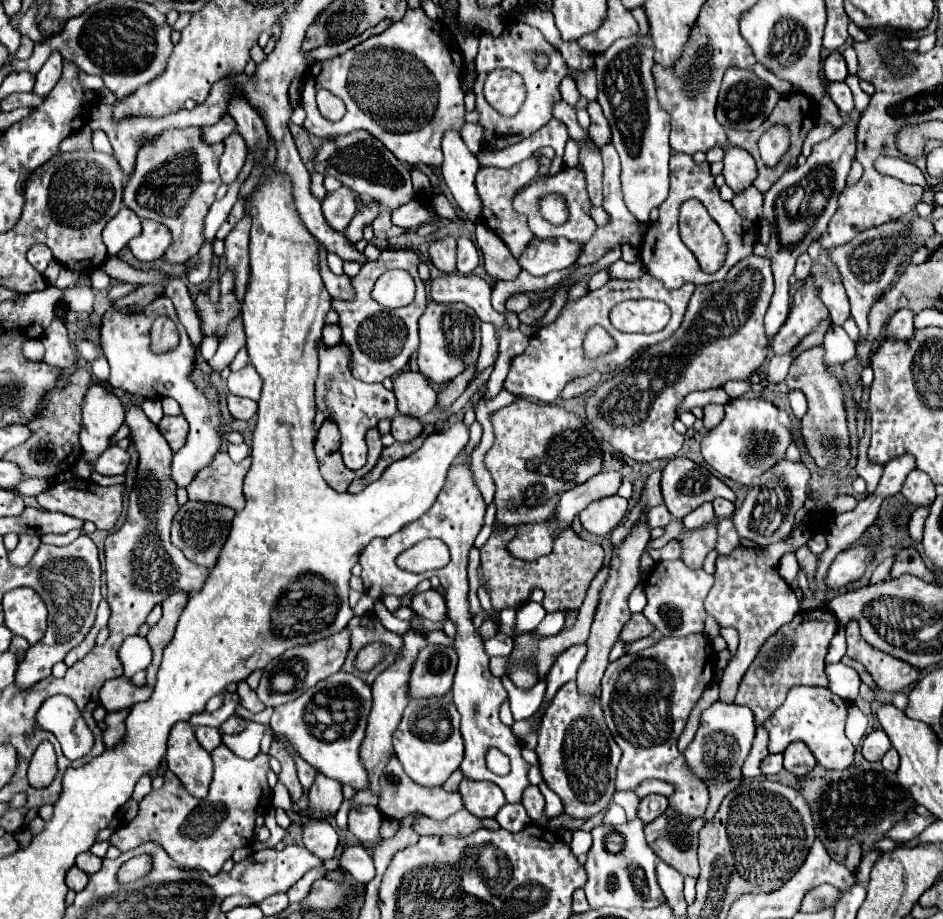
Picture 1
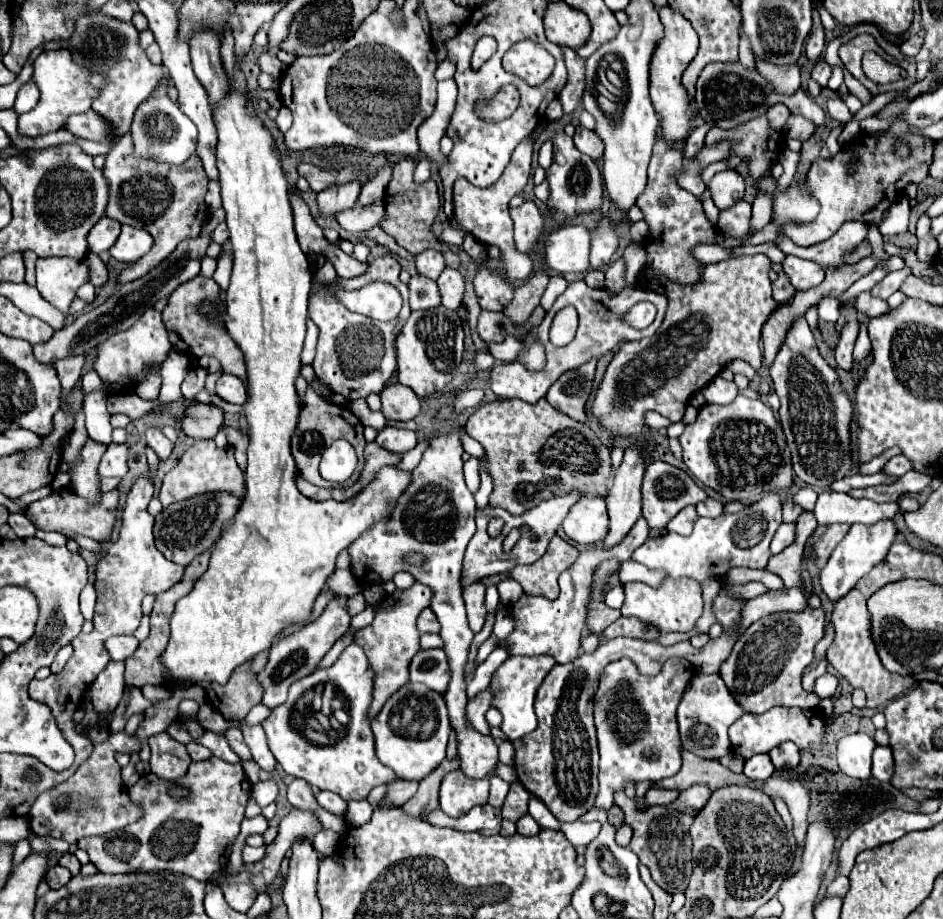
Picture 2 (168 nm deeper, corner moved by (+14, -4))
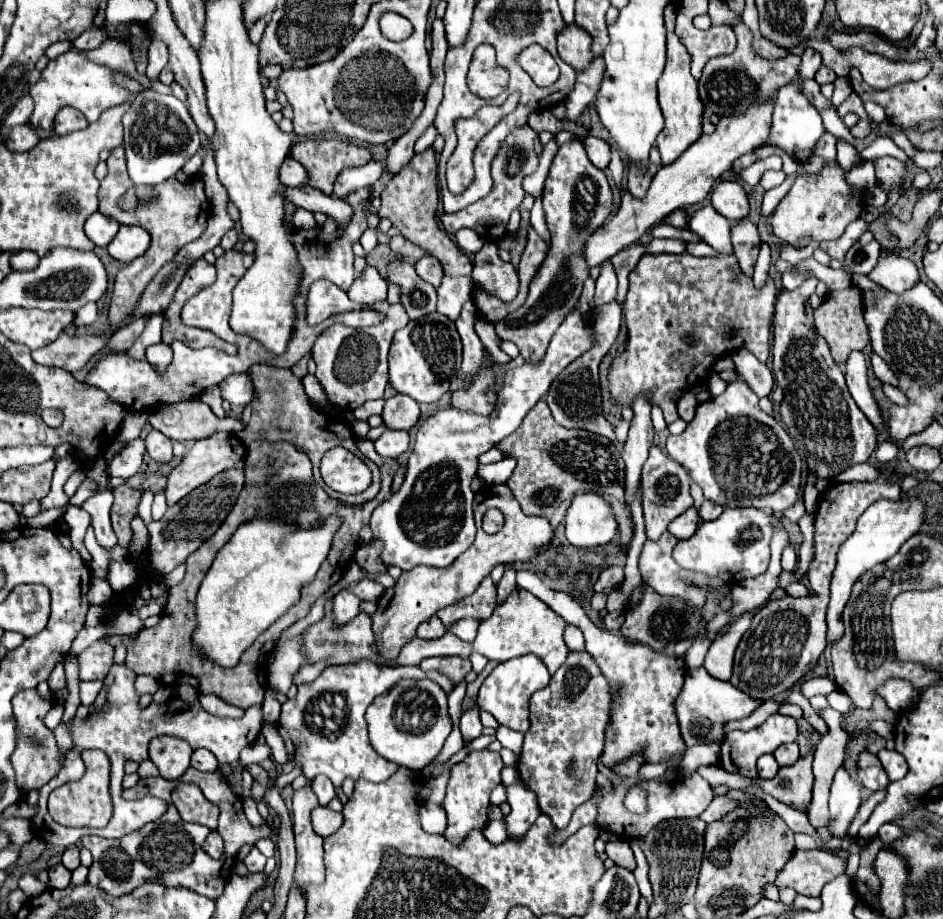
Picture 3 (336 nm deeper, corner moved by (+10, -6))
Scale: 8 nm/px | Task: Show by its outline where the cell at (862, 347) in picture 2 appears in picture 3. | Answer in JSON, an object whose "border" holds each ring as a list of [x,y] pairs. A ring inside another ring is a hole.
{"border":[[[872,354],[870,356],[870,362],[872,362],[872,370],[874,370],[874,374],[882,380],[882,382],[886,382],[886,384],[896,384],[896,376],[894,376],[894,372],[888,368],[888,364],[878,356],[878,354]]]}

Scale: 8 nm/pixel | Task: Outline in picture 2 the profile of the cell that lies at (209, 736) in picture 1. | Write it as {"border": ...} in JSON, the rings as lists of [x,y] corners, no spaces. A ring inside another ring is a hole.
{"border":[[[188,744],[186,746],[188,748],[188,754],[190,754],[190,758],[192,760],[196,760],[196,762],[200,762],[200,760],[208,760],[210,756],[212,756],[212,752],[208,750],[208,748],[204,748],[204,746],[200,746],[200,744]]]}

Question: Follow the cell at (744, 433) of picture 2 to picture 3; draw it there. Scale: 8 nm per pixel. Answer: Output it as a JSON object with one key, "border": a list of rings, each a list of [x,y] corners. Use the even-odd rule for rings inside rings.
{"border":[[[740,376],[736,382],[728,384],[724,394],[702,402],[688,428],[678,436],[670,436],[666,440],[666,448],[676,462],[680,462],[684,468],[690,470],[692,480],[704,490],[704,498],[716,504],[734,508],[754,506],[780,514],[792,508],[792,502],[800,498],[802,458],[794,448],[792,438],[782,428],[782,424],[758,406],[758,396],[746,386],[746,382]]]}

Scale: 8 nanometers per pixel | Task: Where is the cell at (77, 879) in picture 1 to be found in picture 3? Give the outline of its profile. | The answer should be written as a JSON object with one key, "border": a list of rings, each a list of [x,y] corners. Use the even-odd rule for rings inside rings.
{"border":[[[62,864],[48,868],[48,876],[50,876],[50,880],[48,880],[50,888],[66,888],[66,886],[70,886],[72,874]]]}

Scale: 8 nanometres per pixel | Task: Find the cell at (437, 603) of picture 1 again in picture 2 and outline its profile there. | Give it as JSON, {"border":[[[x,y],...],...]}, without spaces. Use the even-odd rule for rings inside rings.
{"border":[[[426,608],[420,616],[418,616],[418,630],[424,634],[424,632],[440,632],[440,624],[436,620],[436,614]]]}

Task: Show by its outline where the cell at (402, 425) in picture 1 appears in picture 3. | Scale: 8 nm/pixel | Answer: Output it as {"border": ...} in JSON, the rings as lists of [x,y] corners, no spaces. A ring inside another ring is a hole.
{"border":[[[386,430],[376,442],[376,452],[388,458],[398,458],[400,454],[404,454],[408,450],[410,444],[410,436],[408,432],[398,432],[398,430]]]}

